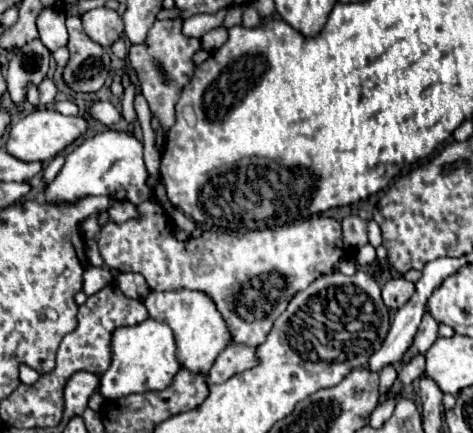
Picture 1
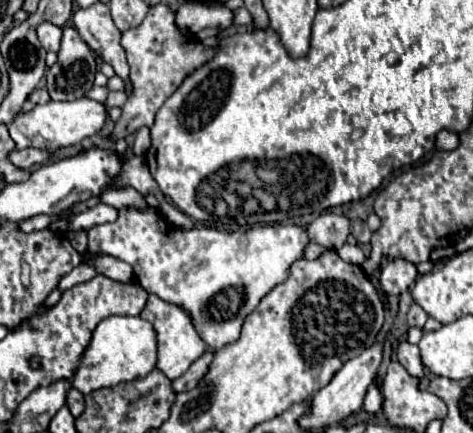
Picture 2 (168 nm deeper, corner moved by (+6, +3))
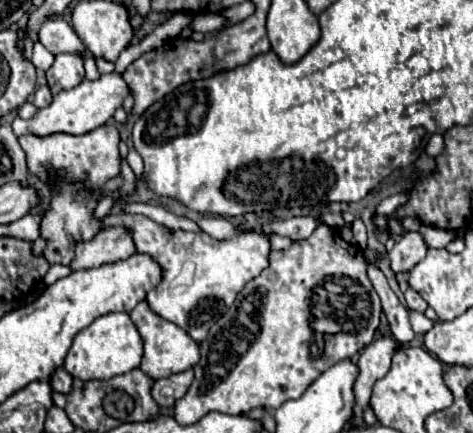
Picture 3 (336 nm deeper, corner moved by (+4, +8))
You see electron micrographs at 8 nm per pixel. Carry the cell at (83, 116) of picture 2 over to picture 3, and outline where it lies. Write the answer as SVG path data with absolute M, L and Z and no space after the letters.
M112 72L112 74L102 74L98 80L90 82L90 80L84 80L80 82L76 88L72 90L66 90L66 92L60 92L54 96L52 104L46 106L46 108L40 108L32 118L24 120L20 116L14 118L12 122L12 128L14 128L14 134L16 136L24 136L24 134L34 134L34 136L50 136L50 134L58 134L58 132L66 132L66 134L86 134L86 132L92 132L94 128L106 124L114 110L118 106L122 106L122 100L124 96L128 94L128 86L126 82L122 80L120 74Z

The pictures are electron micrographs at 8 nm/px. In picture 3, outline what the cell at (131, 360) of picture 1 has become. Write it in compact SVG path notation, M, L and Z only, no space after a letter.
M110 312L96 318L72 342L64 360L64 370L80 380L110 380L140 366L144 354L142 336L126 312Z

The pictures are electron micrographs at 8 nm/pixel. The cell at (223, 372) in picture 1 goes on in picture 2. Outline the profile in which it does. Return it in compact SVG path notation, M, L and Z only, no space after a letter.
M204 353L198 361L194 361L194 363L190 365L190 369L188 369L182 377L178 377L178 379L172 381L172 389L174 389L174 393L190 391L192 387L196 387L198 381L206 375L210 361L212 361L212 353Z

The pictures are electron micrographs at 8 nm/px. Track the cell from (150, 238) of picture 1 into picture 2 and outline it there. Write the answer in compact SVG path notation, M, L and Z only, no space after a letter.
M120 209L120 215L114 223L94 225L88 231L88 251L106 253L132 265L136 281L140 281L148 293L156 293L162 301L178 305L190 313L194 329L198 329L198 335L212 351L238 339L244 317L260 303L268 291L272 291L288 277L288 267L302 257L308 243L310 239L304 227L296 225L266 225L234 233L194 227L188 231L188 237L184 237L178 229L168 225L156 209L148 209L146 213L138 209Z

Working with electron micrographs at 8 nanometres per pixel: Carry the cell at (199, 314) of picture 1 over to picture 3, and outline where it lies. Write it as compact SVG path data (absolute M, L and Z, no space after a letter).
M142 300L130 312L130 318L134 320L134 324L136 324L136 328L138 328L140 336L142 336L142 340L144 340L144 358L142 358L140 368L148 376L152 376L154 380L184 372L184 370L188 370L188 368L192 368L192 366L196 366L200 362L200 346L198 346L198 342L192 340L192 336L186 330L182 330L180 326L176 326L174 322L164 320L162 316L152 312L152 308L148 306L146 300Z

